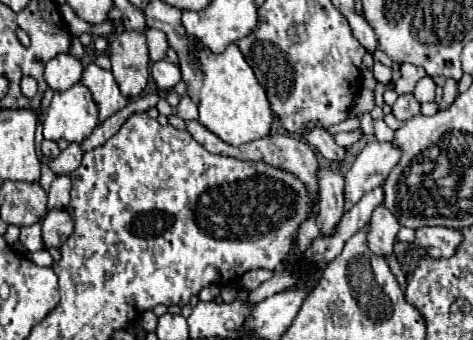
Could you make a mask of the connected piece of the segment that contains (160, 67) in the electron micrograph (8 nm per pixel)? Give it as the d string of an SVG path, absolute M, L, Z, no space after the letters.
M157 61L157 63L153 63L151 75L153 75L159 91L169 91L169 89L173 89L173 85L181 79L179 67L175 67L175 65L169 63L169 61Z

